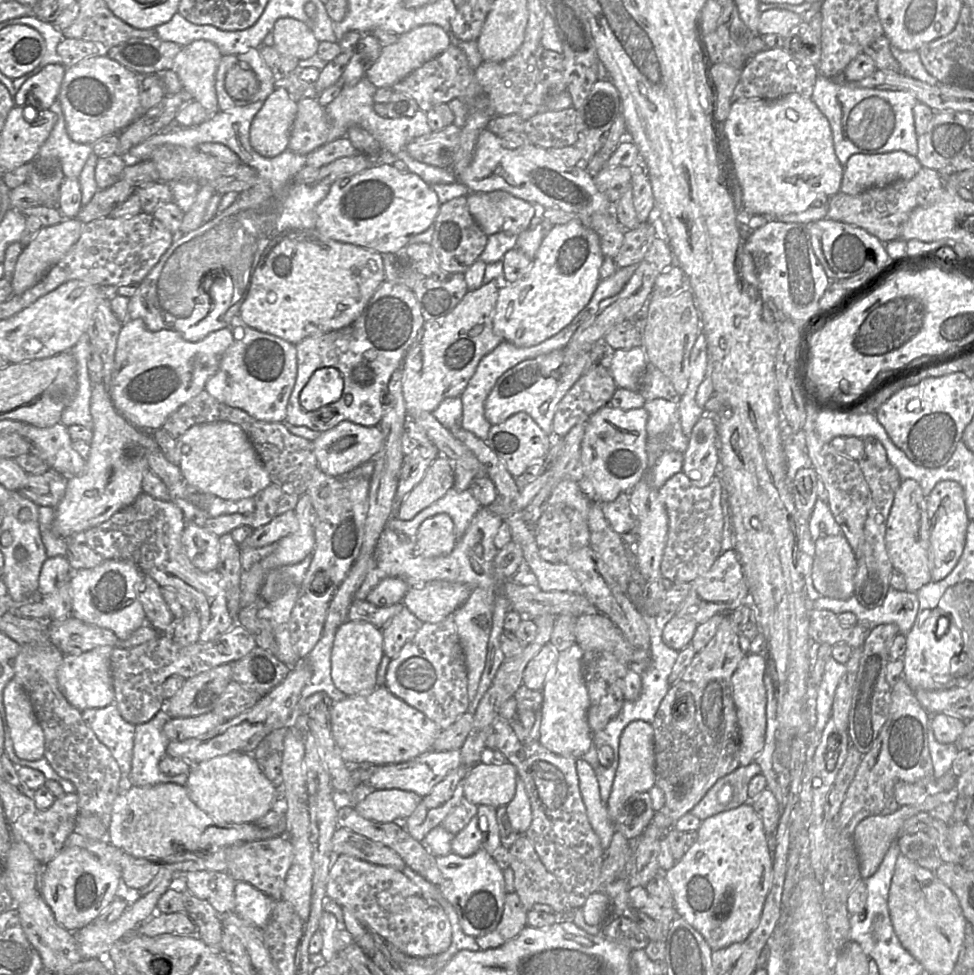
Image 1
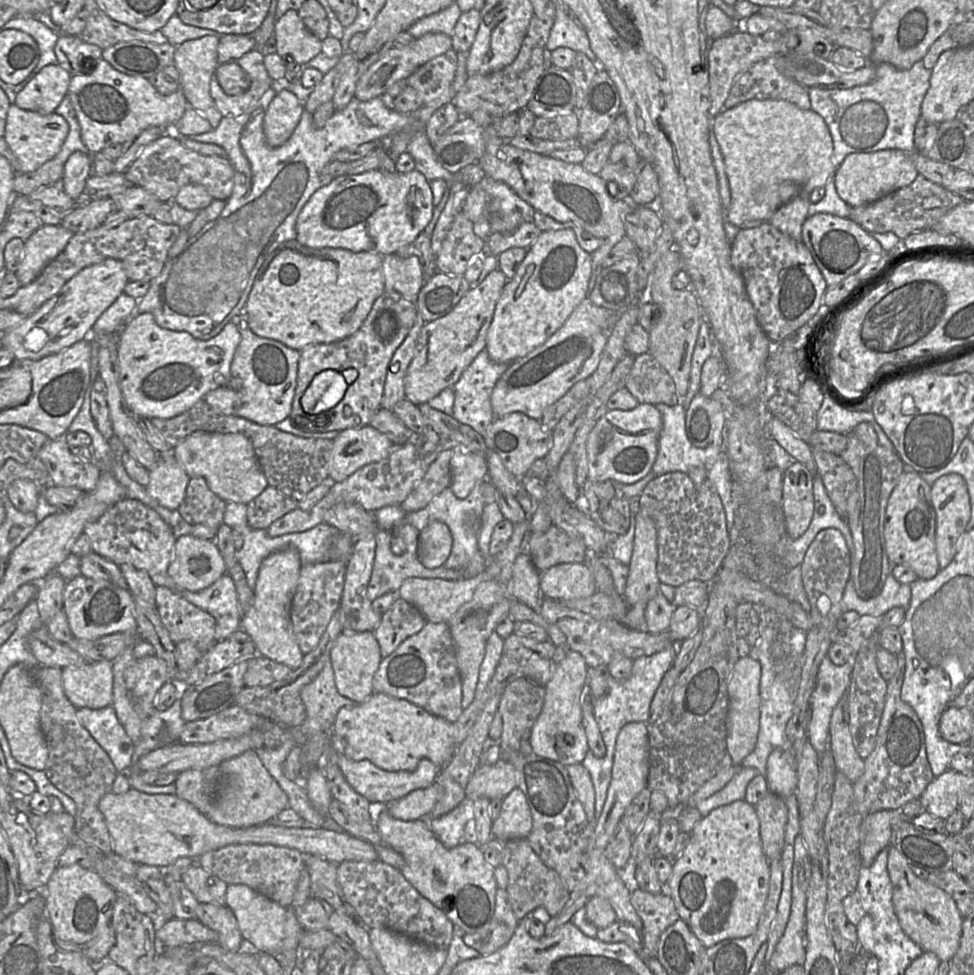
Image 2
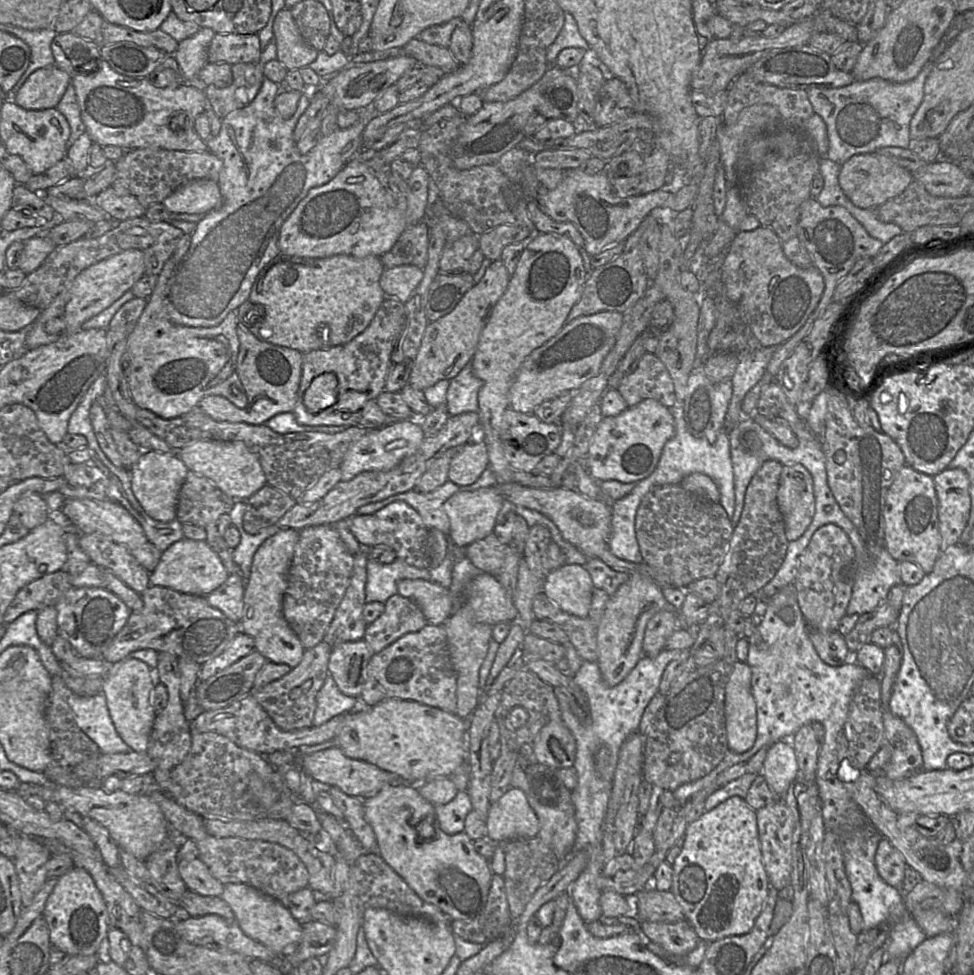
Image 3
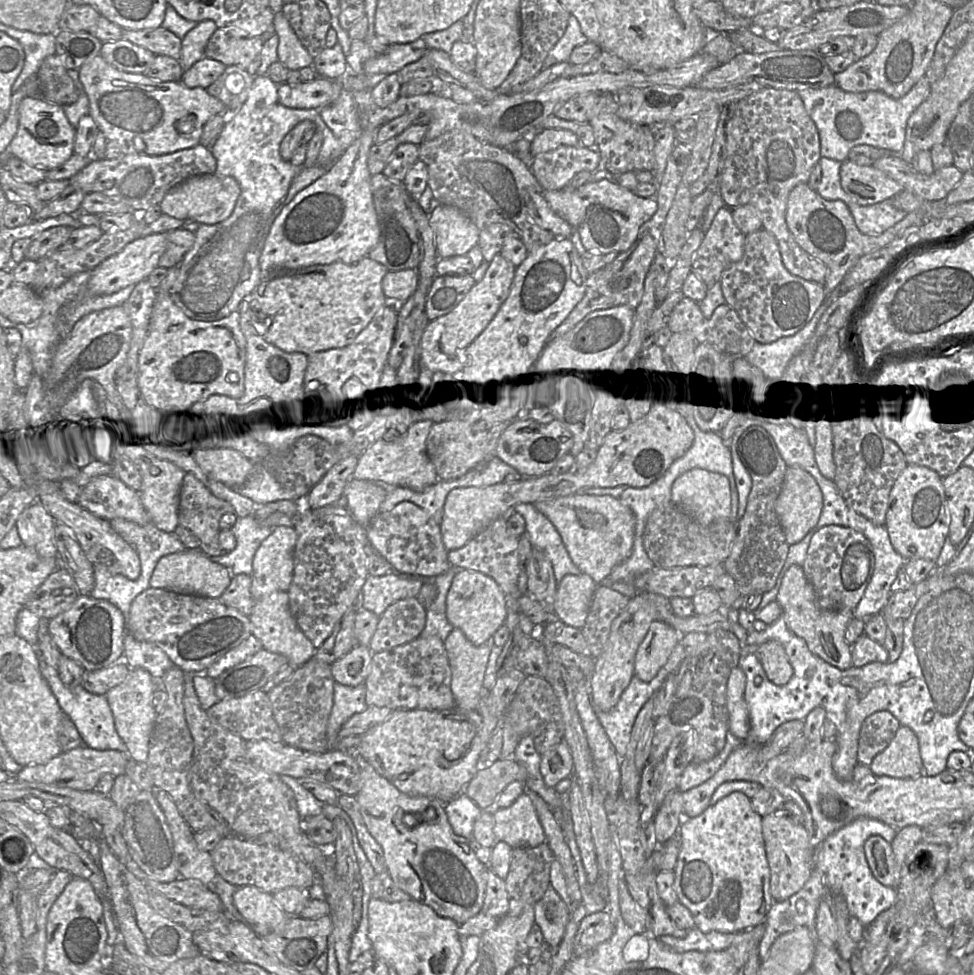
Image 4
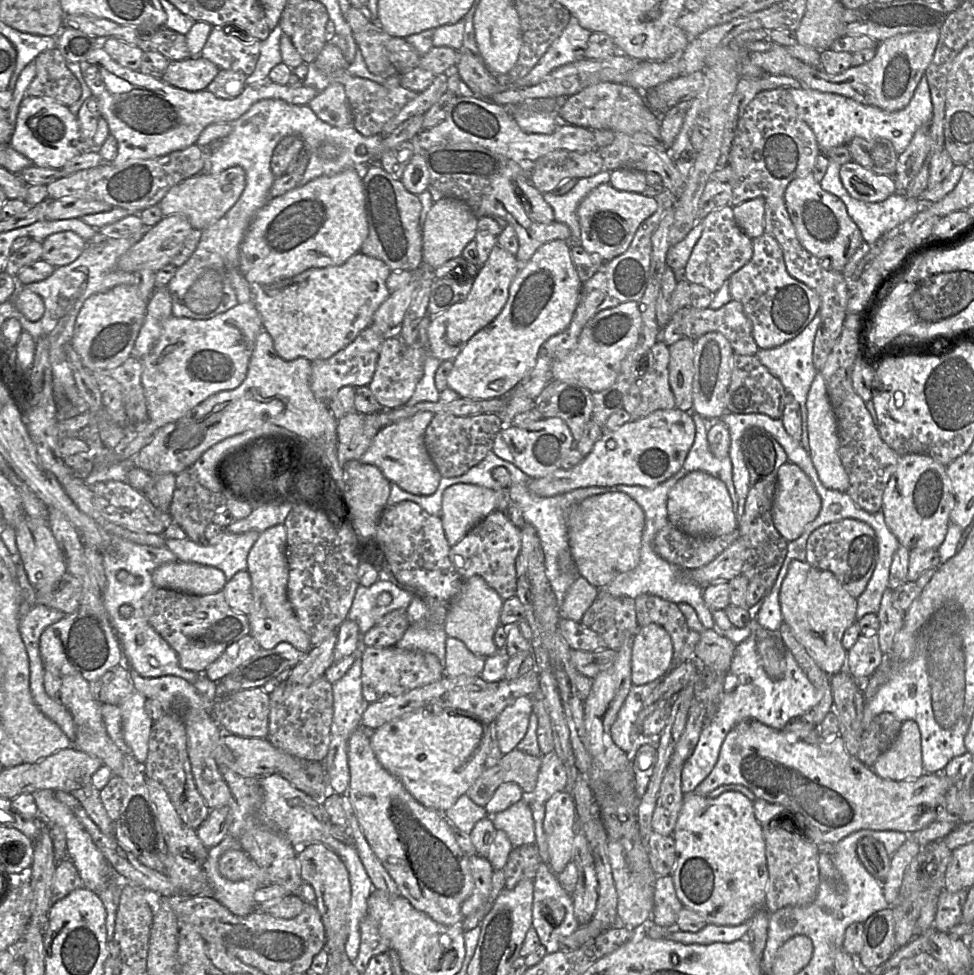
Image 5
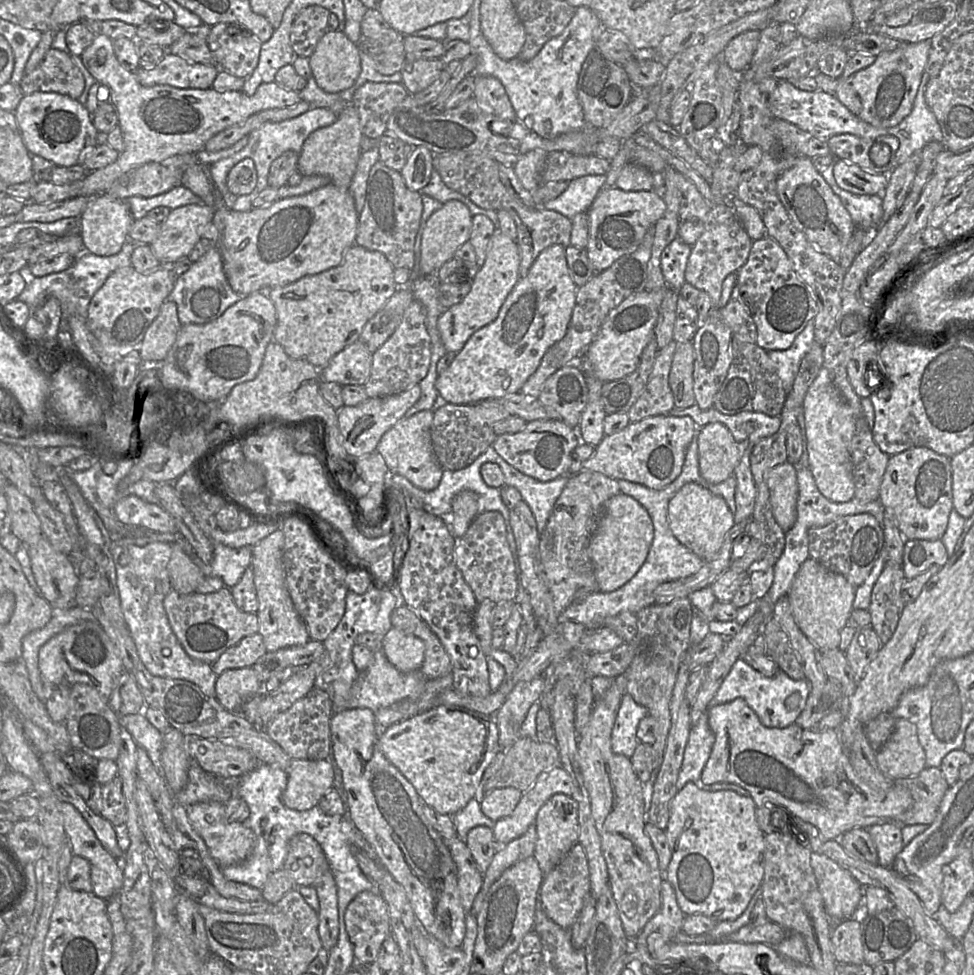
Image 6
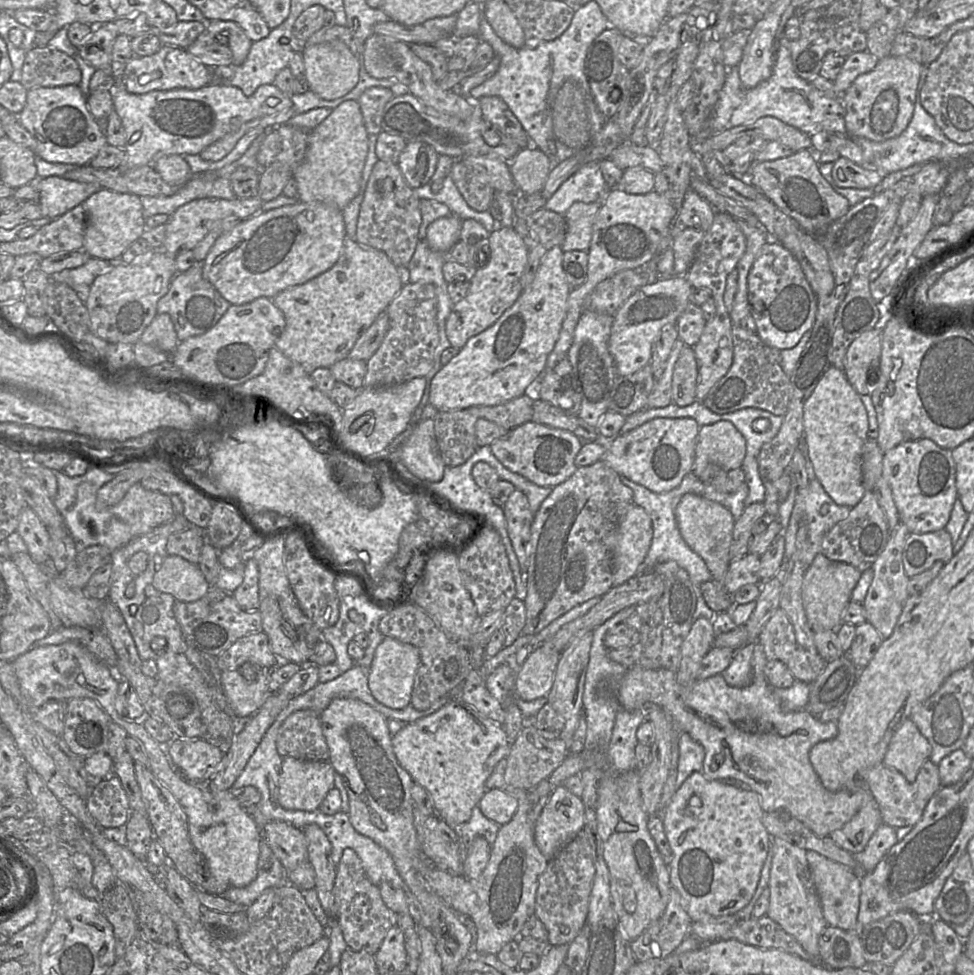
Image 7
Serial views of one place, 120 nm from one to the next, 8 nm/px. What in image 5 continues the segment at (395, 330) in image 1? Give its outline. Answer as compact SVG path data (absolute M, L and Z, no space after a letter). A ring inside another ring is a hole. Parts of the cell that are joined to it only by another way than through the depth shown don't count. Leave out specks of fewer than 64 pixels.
M371 323L370 326L358 334L352 343L338 351L332 357L311 362L310 385L315 397L328 405L328 402L342 387L352 386L356 388L368 386L372 381L381 347L387 336L389 335L384 335L377 326Z

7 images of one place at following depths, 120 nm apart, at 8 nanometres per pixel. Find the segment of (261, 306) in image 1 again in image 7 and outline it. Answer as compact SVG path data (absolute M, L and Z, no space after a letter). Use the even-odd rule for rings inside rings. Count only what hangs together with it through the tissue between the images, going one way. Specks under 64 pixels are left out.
M346 237L341 255L327 271L309 281L289 287L276 296L273 302L285 317L285 328L275 346L287 358L300 364L311 374L317 368L330 368L348 357L358 338L371 326L402 289L397 266L381 250L362 246L354 238Z

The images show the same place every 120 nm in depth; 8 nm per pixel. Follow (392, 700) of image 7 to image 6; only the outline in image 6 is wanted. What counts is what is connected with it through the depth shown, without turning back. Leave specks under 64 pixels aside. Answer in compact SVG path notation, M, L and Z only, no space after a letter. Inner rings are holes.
M391 627L382 639L387 660L400 672L419 670L425 654L424 642L410 633Z

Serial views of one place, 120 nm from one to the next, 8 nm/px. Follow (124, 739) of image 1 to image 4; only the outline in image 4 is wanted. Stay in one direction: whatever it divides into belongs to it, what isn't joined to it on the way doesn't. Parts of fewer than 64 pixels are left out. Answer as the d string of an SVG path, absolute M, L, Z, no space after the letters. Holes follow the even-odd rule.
M41 657L40 671L56 697L62 712L75 724L84 746L95 750L127 752L127 746L116 731L113 714L105 695L90 693L82 685L66 686L59 677L58 669L45 664Z

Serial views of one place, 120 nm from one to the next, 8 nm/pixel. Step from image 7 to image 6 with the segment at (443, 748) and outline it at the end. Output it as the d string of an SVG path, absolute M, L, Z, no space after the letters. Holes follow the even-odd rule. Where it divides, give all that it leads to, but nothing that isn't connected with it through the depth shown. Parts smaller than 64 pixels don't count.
M439 705L390 725L378 742L386 759L411 783L422 801L437 813L450 816L479 796L483 773L501 750L494 716L458 705Z

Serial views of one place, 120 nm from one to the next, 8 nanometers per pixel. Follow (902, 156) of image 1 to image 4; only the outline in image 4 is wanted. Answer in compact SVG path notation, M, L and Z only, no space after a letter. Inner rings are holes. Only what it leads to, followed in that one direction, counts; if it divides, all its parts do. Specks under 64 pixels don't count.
M842 162L840 182L846 194L857 204L869 206L899 194L904 188L883 171L871 166Z

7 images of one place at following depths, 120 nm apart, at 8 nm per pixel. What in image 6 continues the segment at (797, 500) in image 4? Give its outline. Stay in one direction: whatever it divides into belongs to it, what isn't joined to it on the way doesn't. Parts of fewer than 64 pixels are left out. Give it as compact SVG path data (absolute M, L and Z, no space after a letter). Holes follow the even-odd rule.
M786 461L767 473L770 503L776 522L784 532L790 530L797 519L797 469Z

